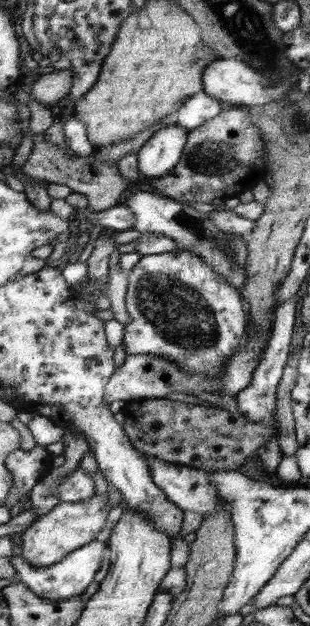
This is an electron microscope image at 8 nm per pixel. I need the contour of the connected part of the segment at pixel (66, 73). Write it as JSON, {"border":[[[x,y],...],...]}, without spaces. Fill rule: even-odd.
{"border":[[[64,69],[42,75],[40,79],[34,80],[34,85],[30,87],[30,94],[25,98],[46,105],[66,97],[73,83],[73,73],[74,71],[70,69]]]}

